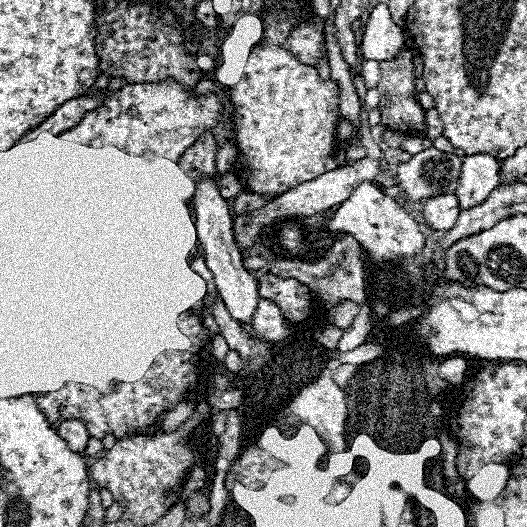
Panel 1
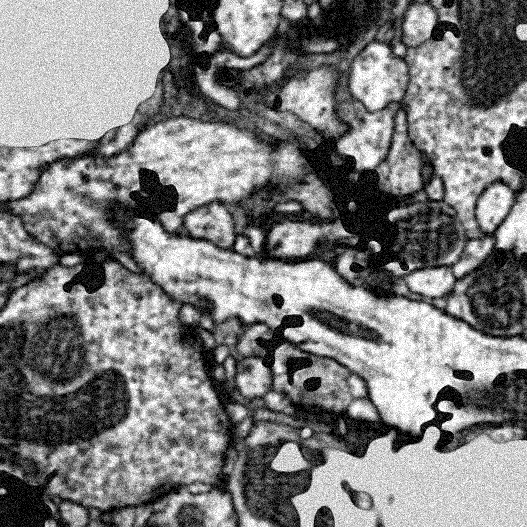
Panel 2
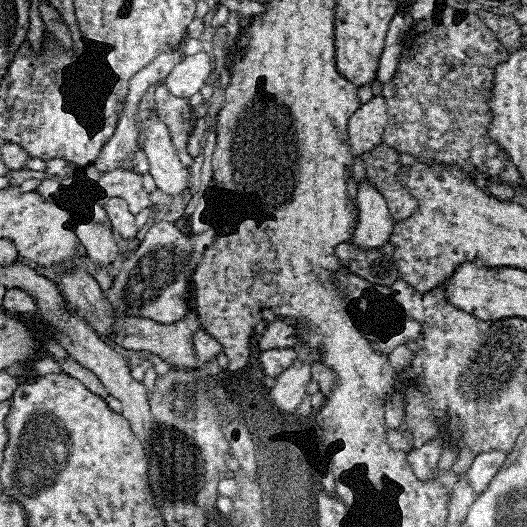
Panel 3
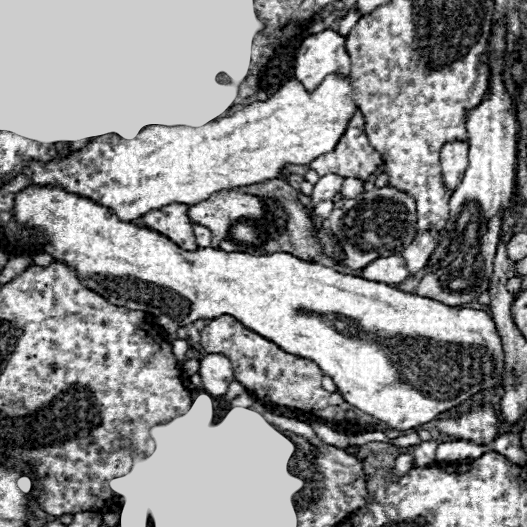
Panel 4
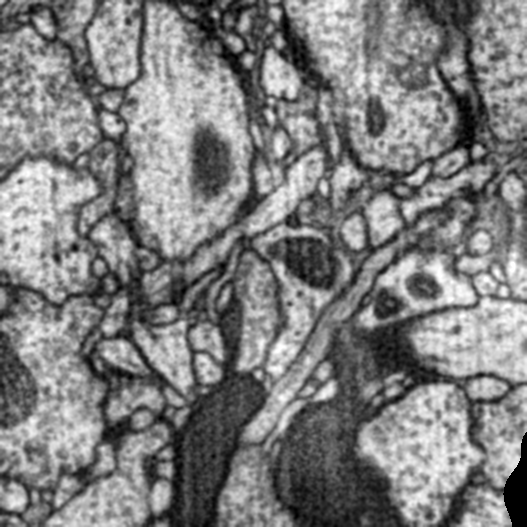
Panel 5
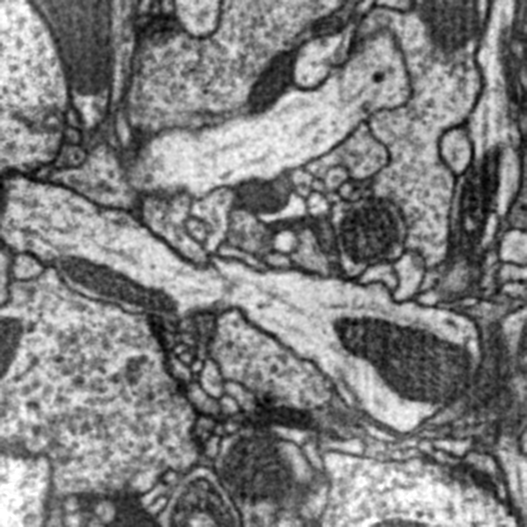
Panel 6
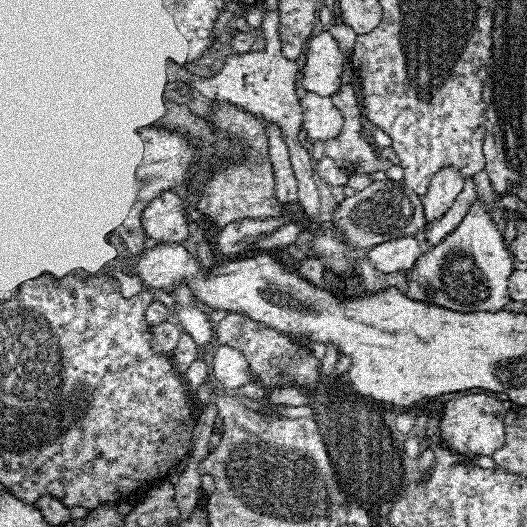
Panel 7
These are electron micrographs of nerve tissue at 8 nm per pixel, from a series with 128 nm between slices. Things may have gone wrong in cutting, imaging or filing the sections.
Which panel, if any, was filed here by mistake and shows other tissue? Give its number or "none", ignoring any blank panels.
none

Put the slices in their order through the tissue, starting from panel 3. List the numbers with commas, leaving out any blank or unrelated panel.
3, 5, 1, 7, 2, 4, 6

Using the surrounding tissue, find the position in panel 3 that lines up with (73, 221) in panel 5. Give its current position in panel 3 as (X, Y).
(406, 212)

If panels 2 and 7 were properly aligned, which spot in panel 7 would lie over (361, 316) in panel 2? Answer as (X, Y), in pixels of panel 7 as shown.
(326, 301)

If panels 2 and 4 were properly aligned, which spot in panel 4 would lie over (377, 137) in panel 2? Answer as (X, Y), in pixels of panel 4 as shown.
(328, 121)

